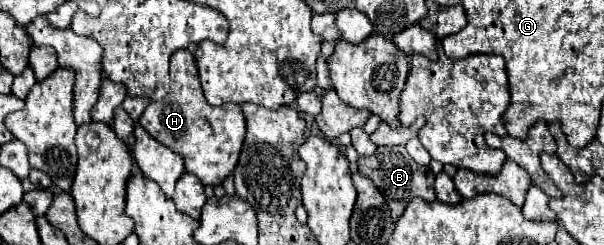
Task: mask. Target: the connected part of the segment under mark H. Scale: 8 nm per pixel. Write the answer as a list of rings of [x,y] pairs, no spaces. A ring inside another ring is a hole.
[[[177,50],[171,56],[171,90],[163,100],[151,102],[149,108],[145,108],[145,112],[141,114],[139,124],[161,144],[169,146],[173,152],[181,154],[185,158],[185,170],[189,174],[195,174],[203,184],[211,184],[211,186],[219,186],[223,184],[223,180],[233,174],[237,160],[239,160],[239,152],[243,146],[243,138],[245,138],[245,118],[243,112],[239,108],[239,104],[223,104],[223,106],[209,106],[201,84],[199,84],[199,74],[197,74],[197,64],[195,64],[195,54],[193,50]]]

